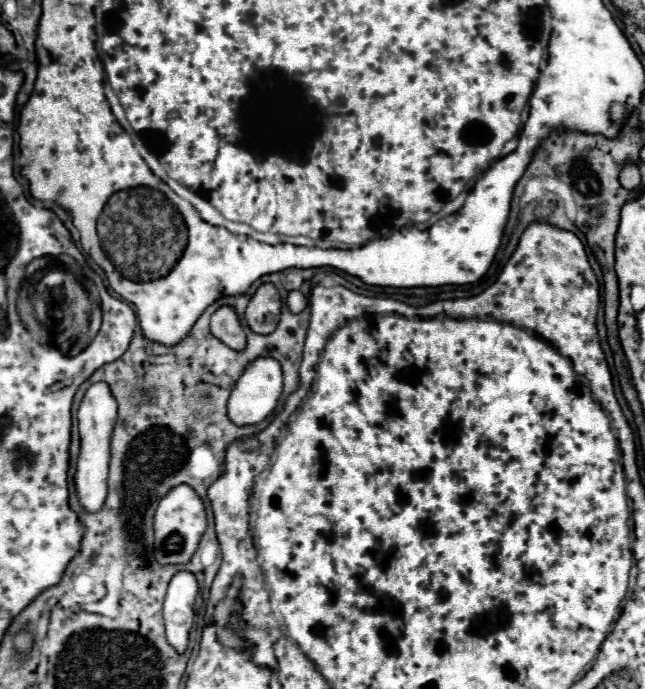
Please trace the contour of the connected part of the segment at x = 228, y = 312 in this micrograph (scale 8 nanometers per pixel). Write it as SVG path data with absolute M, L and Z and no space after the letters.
M226 305L220 307L210 319L210 329L214 337L218 337L222 343L226 343L232 349L242 351L246 347L246 335L240 327L234 307L226 307Z

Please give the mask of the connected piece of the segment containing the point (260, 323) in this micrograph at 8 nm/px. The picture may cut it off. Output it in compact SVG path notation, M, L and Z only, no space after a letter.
M262 283L246 307L246 321L254 333L268 335L280 319L280 293L276 285Z

